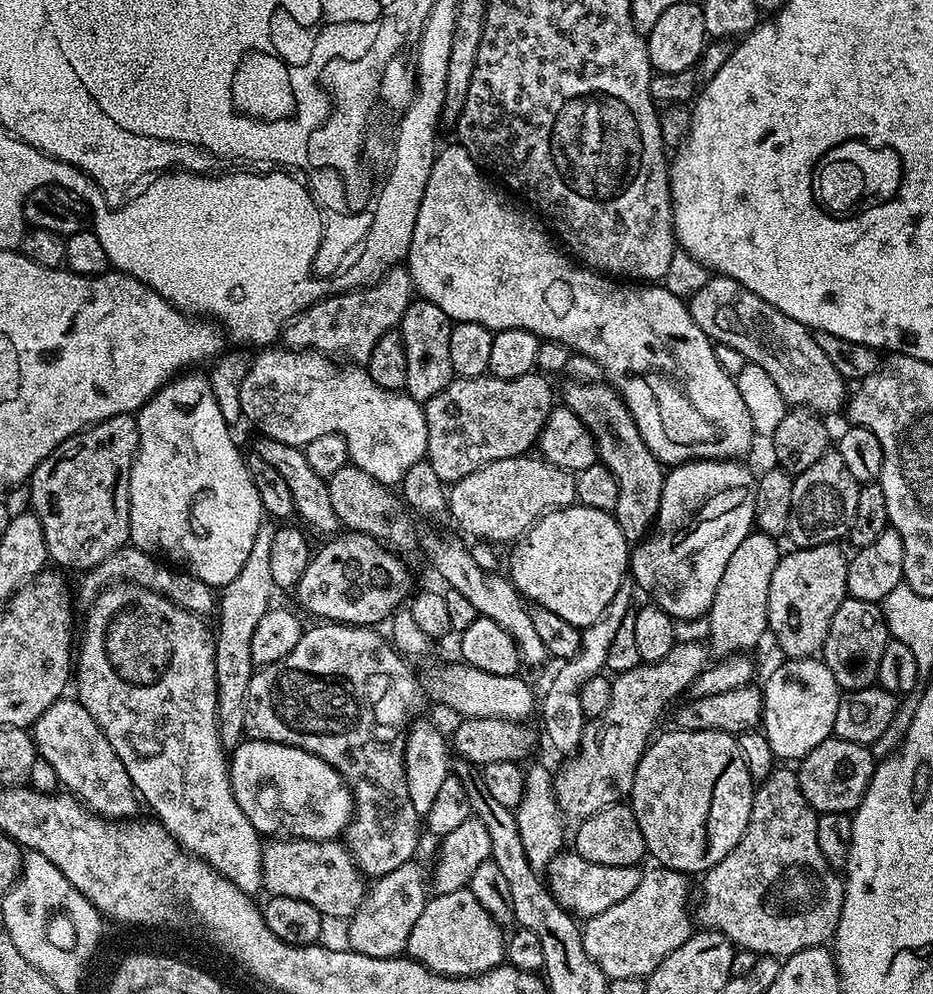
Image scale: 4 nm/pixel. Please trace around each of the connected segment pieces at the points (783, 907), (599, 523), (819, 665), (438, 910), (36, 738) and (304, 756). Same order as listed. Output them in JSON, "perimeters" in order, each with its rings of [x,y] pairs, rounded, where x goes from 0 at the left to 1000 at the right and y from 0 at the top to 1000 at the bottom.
{"perimeters":[[[[833,772],[823,781],[823,784],[807,796],[804,827],[800,831],[791,851],[787,851],[787,855],[782,855],[782,859],[778,859],[778,863],[774,863],[774,867],[770,867],[764,873],[760,873],[758,877],[753,878],[755,902],[751,903],[750,910],[747,913],[745,910],[744,913],[744,922],[751,935],[773,938],[779,946],[785,947],[790,955],[798,954],[815,962],[830,962],[833,964],[844,964],[865,954],[877,954],[886,951],[896,941],[896,933],[902,920],[902,907],[905,906],[905,885],[901,878],[892,873],[890,867],[885,867],[885,863],[881,861],[881,854],[877,851],[877,819],[870,814],[868,807],[864,807],[853,777],[845,773],[848,772]]],[[[621,505],[583,516],[569,532],[552,544],[551,550],[547,582],[557,599],[571,609],[594,614],[598,622],[623,634],[645,622],[650,610],[654,610],[654,604],[662,598],[662,590],[675,575],[675,545],[667,537],[659,518],[629,511]]],[[[863,662],[839,665],[817,688],[817,735],[825,746],[829,762],[836,767],[856,767],[864,759],[894,737],[894,718],[902,693],[882,663]]],[[[492,893],[486,897],[474,897],[464,900],[454,918],[444,928],[444,936],[439,936],[436,961],[462,978],[475,982],[516,982],[526,974],[541,969],[542,966],[542,938],[538,931],[521,915],[517,915],[517,907],[508,901],[503,893]]],[[[60,704],[54,714],[39,723],[32,735],[34,745],[39,747],[40,762],[58,771],[58,779],[62,779],[65,790],[95,817],[126,826],[147,820],[148,801],[143,794],[139,779],[135,779],[135,771],[131,771],[131,763],[126,763],[122,751],[118,751],[105,726],[96,722],[85,704]]],[[[266,742],[248,754],[247,776],[255,811],[284,842],[358,845],[368,842],[379,820],[377,798],[362,775],[323,753]]]]}

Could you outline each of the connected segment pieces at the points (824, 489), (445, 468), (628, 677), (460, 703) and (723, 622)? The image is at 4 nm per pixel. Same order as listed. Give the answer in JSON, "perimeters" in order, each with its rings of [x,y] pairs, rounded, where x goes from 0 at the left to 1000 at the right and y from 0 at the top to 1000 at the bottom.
{"perimeters":[[[[889,453],[868,473],[856,476],[849,485],[849,516],[844,542],[850,543],[853,551],[868,551],[878,547],[894,547],[904,544],[915,525],[915,513],[920,510],[922,488],[917,486],[915,477],[907,473],[907,465],[902,465],[899,454]]],[[[571,372],[559,376],[559,380],[547,380],[539,382],[533,378],[524,378],[522,376],[512,379],[486,380],[480,387],[469,396],[465,397],[453,407],[454,420],[457,421],[457,429],[459,430],[459,458],[457,462],[461,465],[461,469],[465,469],[465,477],[469,477],[469,481],[474,481],[477,485],[488,485],[501,478],[514,474],[519,469],[523,469],[527,465],[534,465],[535,462],[551,461],[552,459],[561,459],[567,454],[566,451],[576,446],[579,441],[579,435],[583,431],[583,426],[588,416],[592,415],[594,403],[592,403],[592,390],[587,387],[588,379],[580,376],[578,373]]],[[[725,647],[714,662],[696,668],[688,666],[680,674],[666,676],[656,684],[654,710],[650,710],[646,718],[627,727],[622,752],[612,763],[606,764],[609,766],[605,774],[595,778],[596,806],[606,822],[635,821],[641,815],[676,802],[684,767],[704,735],[703,723],[719,704],[728,705],[741,693],[744,682],[748,682],[760,667],[761,656],[753,647]]],[[[496,666],[476,668],[473,672],[463,672],[459,681],[453,681],[452,695],[460,705],[468,704],[476,712],[486,712],[490,721],[501,722],[538,722],[539,724],[565,725],[566,719],[577,712],[577,700],[561,684],[561,679],[521,678]]],[[[812,533],[807,534],[795,543],[779,566],[774,586],[770,586],[770,594],[765,598],[763,613],[758,618],[761,628],[758,643],[761,645],[762,655],[768,661],[805,657],[805,652],[821,640],[825,581],[830,581],[830,571],[838,558],[833,547],[835,546],[831,540]]]]}

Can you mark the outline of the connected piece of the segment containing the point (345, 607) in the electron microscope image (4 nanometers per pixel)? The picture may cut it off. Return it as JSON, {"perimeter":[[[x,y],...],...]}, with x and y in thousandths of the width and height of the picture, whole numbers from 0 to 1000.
{"perimeter":[[[370,534],[369,539],[360,537],[344,551],[340,550],[334,556],[334,564],[328,569],[328,577],[317,588],[315,599],[317,604],[343,626],[358,628],[385,628],[387,630],[406,629],[406,624],[415,625],[420,617],[430,611],[429,608],[443,599],[442,579],[432,567],[430,560],[418,551],[413,551],[401,541],[387,535]]]}

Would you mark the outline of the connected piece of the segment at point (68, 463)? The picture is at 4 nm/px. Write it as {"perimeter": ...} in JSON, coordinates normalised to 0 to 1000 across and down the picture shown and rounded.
{"perimeter":[[[145,418],[119,419],[63,447],[38,471],[32,480],[32,511],[45,525],[57,568],[98,573],[138,546],[139,473],[149,454]]]}

